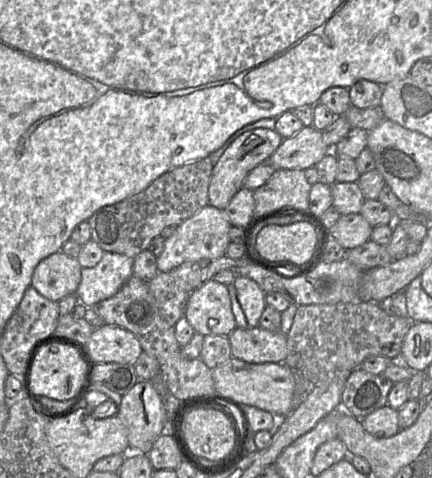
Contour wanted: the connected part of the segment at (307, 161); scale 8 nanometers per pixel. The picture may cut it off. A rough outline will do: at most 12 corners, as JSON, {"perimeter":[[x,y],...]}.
{"perimeter":[[303,126],[268,161],[275,170],[315,167],[330,150]]}

